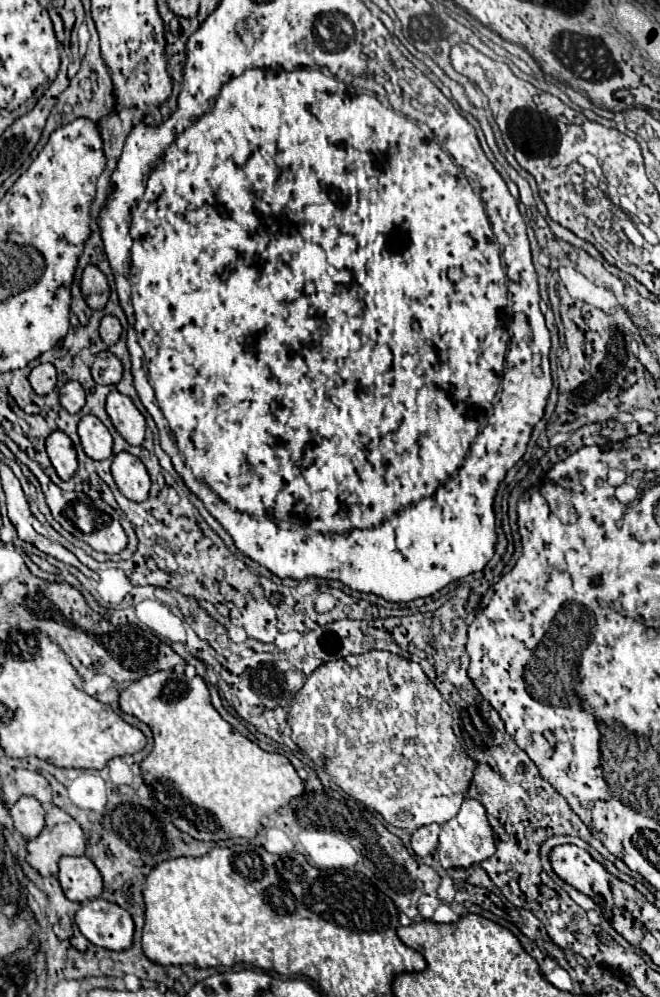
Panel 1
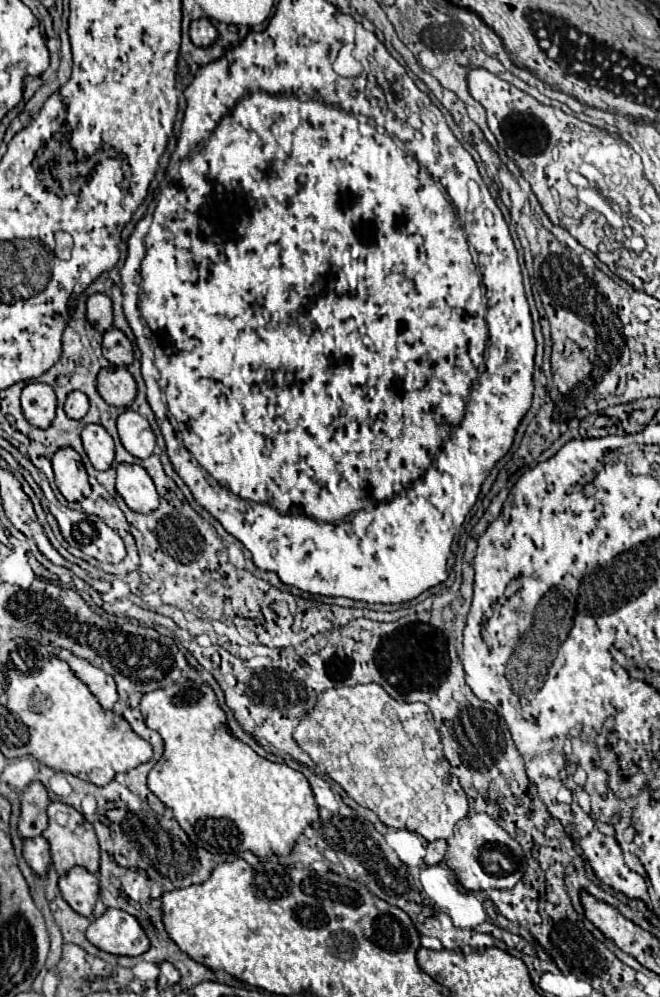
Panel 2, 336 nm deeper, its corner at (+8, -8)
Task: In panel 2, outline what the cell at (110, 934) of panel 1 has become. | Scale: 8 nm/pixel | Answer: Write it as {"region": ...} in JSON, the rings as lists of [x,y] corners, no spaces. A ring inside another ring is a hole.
{"region":[[[107,909],[95,919],[87,929],[87,939],[107,953],[129,957],[143,955],[151,945],[139,921],[121,909]]]}

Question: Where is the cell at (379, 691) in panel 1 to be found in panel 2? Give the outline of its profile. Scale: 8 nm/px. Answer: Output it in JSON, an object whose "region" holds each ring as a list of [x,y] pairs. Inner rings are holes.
{"region":[[[377,683],[329,689],[317,697],[315,709],[299,721],[293,737],[329,779],[339,783],[359,805],[375,811],[387,827],[409,829],[427,841],[449,839],[455,823],[467,815],[467,795],[449,771],[433,715],[425,703],[395,701]]]}

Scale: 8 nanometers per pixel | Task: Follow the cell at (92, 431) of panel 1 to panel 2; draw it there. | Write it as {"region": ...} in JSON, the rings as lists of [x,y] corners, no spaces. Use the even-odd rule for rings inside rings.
{"region":[[[87,425],[81,433],[83,447],[95,469],[107,471],[115,459],[115,447],[111,435],[101,425]]]}

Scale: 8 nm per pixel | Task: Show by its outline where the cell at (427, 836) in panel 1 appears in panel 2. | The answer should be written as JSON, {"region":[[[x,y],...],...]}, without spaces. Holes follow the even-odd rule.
{"region":[[[437,839],[437,841],[431,841],[427,845],[427,855],[425,855],[425,865],[437,865],[443,861],[445,857],[445,849],[447,849],[447,843],[443,839]]]}

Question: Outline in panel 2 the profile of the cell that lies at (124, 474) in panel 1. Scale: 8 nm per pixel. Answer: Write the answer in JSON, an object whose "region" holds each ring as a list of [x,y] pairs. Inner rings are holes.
{"region":[[[123,463],[117,469],[117,493],[137,513],[151,513],[159,507],[159,495],[149,473],[141,465]]]}

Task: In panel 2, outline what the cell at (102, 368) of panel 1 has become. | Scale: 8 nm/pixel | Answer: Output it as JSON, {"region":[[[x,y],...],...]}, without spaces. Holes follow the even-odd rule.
{"region":[[[109,367],[101,369],[99,373],[97,391],[105,399],[105,403],[127,409],[137,395],[137,383],[125,367]]]}

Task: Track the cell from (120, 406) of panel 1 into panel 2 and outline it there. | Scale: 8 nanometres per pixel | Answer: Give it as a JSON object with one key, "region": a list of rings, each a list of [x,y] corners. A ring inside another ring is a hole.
{"region":[[[125,409],[117,419],[117,429],[119,429],[123,447],[131,455],[135,455],[139,459],[147,459],[153,455],[155,433],[143,415],[139,415],[131,409]]]}

